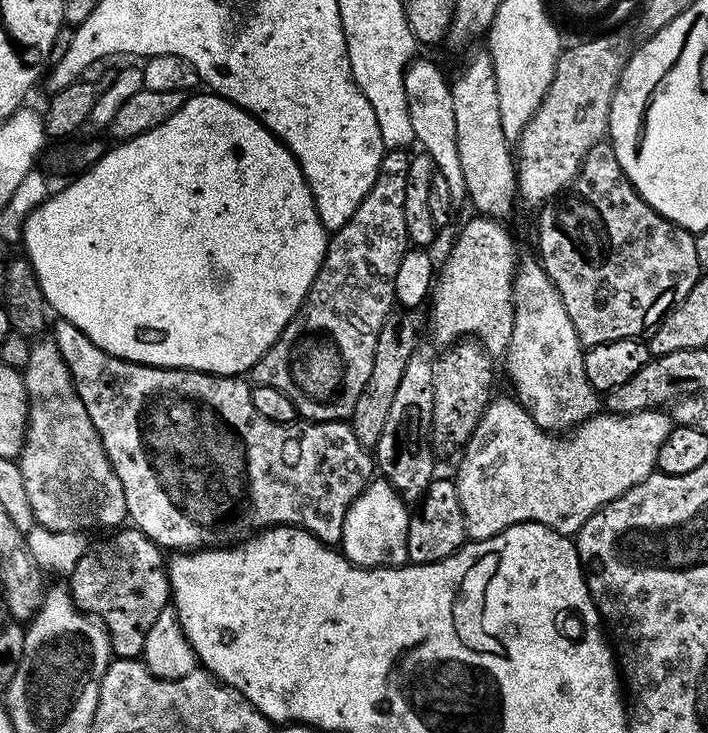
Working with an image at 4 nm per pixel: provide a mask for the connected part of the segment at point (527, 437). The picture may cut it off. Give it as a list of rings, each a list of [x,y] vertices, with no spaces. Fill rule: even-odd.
[[[493,399],[488,407],[485,408],[484,413],[480,416],[478,426],[472,431],[472,437],[470,437],[462,449],[465,456],[460,460],[460,469],[454,473],[456,489],[458,490],[458,502],[462,502],[462,514],[466,518],[466,530],[468,531],[469,541],[485,540],[491,536],[496,536],[502,530],[506,530],[515,524],[541,524],[550,530],[560,532],[566,537],[575,537],[576,533],[580,531],[581,526],[602,506],[614,502],[614,498],[626,494],[626,490],[638,486],[638,482],[642,482],[647,476],[657,471],[656,459],[658,458],[658,450],[662,446],[662,442],[666,442],[666,438],[674,426],[669,413],[664,410],[635,412],[634,414],[626,414],[625,416],[597,414],[588,420],[584,420],[581,424],[577,424],[567,434],[556,435],[545,432],[543,428],[538,427],[534,422],[534,418],[530,418],[530,414],[520,405],[519,399],[511,399]]]

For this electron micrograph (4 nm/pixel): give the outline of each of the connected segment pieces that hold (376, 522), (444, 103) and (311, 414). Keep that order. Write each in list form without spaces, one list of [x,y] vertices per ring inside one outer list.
[[[383,478],[373,479],[354,498],[350,510],[346,510],[346,522],[342,526],[339,547],[344,557],[360,568],[398,568],[408,563],[406,534],[408,533],[409,505]]]
[[[413,59],[404,72],[404,89],[406,90],[406,102],[410,122],[414,126],[416,135],[415,143],[421,144],[423,151],[432,157],[435,171],[442,173],[450,186],[450,198],[456,202],[463,201],[468,195],[466,182],[462,178],[462,161],[458,158],[458,129],[454,127],[454,98],[452,97],[452,85],[449,77],[444,77],[444,72],[432,60]]]
[[[403,148],[385,151],[374,186],[370,186],[370,194],[366,194],[362,206],[350,214],[350,222],[331,233],[324,261],[304,303],[292,315],[292,321],[284,327],[280,337],[250,369],[253,385],[274,386],[274,390],[282,390],[305,421],[347,421],[366,382],[370,382],[378,330],[382,330],[382,322],[393,311],[396,299],[394,278],[398,278],[398,266],[402,266],[404,253],[410,247],[406,234],[406,174],[410,174],[409,153]]]

